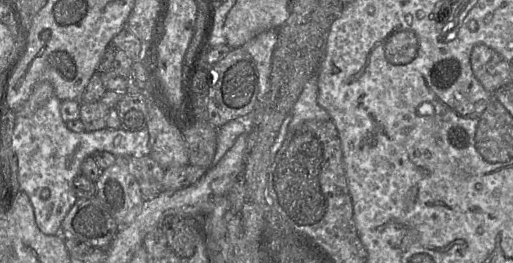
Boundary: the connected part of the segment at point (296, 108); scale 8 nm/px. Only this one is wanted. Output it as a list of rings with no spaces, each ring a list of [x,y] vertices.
[[[318,74],[313,76],[305,84],[299,98],[294,104],[291,115],[292,121],[289,124],[289,137],[295,128],[305,121],[327,121],[330,118],[328,112],[318,104]]]

